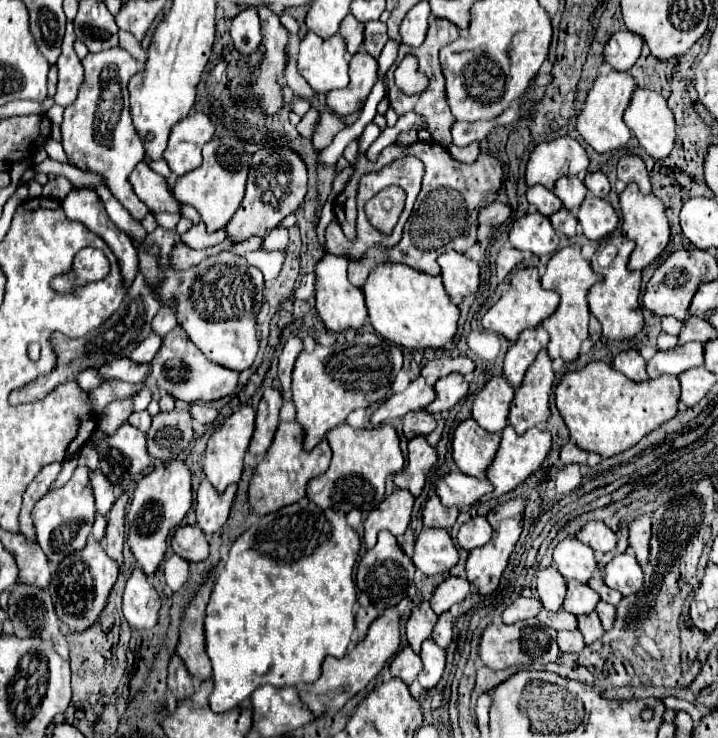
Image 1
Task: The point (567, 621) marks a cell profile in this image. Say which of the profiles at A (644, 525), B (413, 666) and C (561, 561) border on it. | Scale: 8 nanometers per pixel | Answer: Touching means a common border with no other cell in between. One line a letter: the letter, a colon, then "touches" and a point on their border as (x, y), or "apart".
A: apart
B: apart
C: apart

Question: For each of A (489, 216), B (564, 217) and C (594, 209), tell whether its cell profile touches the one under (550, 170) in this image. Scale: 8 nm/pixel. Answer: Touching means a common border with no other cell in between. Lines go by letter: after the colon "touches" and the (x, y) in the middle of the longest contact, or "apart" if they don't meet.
A: apart
B: apart
C: apart

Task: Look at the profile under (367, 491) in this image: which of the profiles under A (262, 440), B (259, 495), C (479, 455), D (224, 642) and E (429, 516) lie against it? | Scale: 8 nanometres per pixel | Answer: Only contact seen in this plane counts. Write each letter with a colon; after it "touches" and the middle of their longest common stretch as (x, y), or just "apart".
A: apart
B: touches (325, 470)
C: apart
D: touches (324, 508)
E: apart

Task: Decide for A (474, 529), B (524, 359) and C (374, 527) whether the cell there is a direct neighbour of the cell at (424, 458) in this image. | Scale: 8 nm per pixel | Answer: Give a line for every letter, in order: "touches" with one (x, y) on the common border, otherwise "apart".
A: apart
B: apart
C: touches (408, 490)

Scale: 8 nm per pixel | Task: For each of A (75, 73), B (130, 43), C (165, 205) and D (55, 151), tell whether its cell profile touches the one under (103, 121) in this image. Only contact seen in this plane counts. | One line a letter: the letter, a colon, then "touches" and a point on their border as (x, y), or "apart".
A: touches (80, 87)
B: touches (127, 51)
C: touches (133, 188)
D: touches (64, 151)

